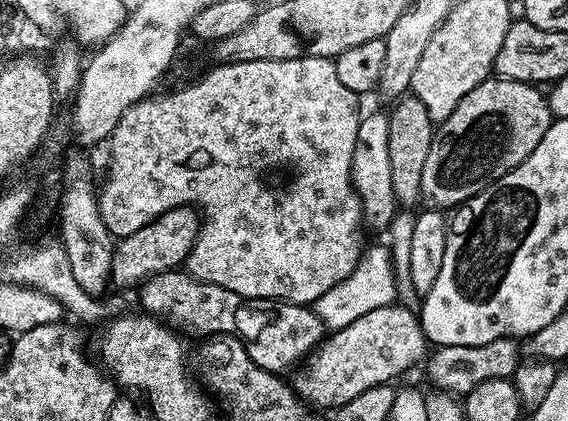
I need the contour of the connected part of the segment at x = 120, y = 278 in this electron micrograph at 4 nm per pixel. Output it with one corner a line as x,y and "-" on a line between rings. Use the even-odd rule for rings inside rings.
177,206
174,210
164,212
156,220
144,224
144,228
136,228
128,236
117,239
110,265
110,281
116,287
141,287
154,274
163,274
165,270
181,267
194,241
198,238
200,214
189,206

